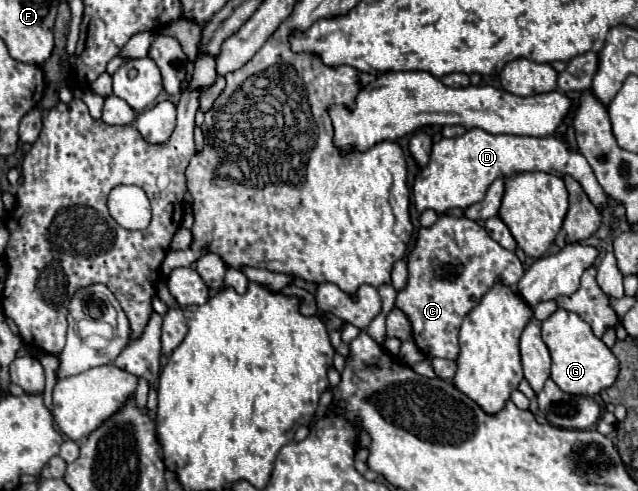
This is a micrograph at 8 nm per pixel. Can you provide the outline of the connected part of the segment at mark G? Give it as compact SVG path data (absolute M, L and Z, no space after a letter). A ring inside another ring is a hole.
M556 310L548 320L542 322L542 340L546 342L552 356L552 380L562 392L594 398L616 382L618 360L610 348L592 334L590 324L586 324L578 314Z

